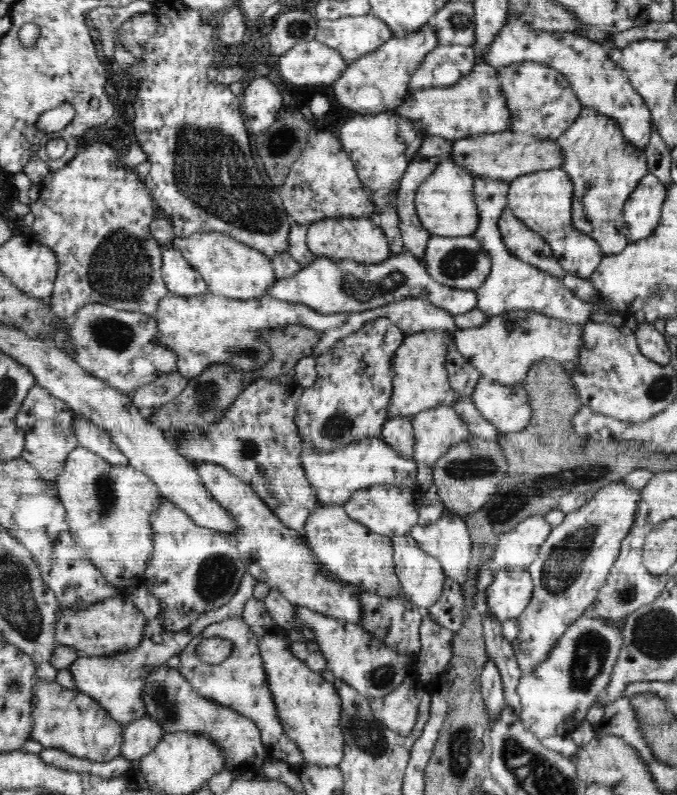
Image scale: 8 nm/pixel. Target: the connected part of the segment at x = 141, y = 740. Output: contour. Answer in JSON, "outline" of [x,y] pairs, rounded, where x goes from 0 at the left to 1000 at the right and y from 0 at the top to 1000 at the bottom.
{"outline":[[[210,901],[182,914],[182,933],[177,951],[204,957],[220,946],[225,946],[230,937],[239,931],[242,919],[236,909],[222,901]]]}

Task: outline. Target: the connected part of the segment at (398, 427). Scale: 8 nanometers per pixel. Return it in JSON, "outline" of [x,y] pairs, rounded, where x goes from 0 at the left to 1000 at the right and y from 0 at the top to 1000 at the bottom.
{"outline":[[[576,525],[563,541],[566,553],[597,577],[610,576],[610,536],[604,525]]]}

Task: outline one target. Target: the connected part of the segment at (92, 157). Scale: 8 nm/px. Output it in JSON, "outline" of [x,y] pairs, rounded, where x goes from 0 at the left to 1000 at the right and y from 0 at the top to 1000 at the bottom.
{"outline":[[[137,177],[95,211],[74,214],[58,234],[58,250],[44,258],[53,274],[46,286],[52,302],[71,308],[86,326],[78,367],[69,376],[77,392],[103,403],[131,381],[146,381],[171,390],[227,395],[236,377],[250,370],[238,346],[242,312],[222,293],[222,282],[229,277],[227,252],[202,216],[183,211],[162,182]]]}

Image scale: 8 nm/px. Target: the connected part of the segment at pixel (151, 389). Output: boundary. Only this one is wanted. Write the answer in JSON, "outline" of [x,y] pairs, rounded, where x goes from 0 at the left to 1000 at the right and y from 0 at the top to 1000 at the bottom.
{"outline":[[[263,467],[236,472],[230,478],[202,488],[195,502],[201,513],[220,518],[258,502],[275,488],[279,477]]]}

